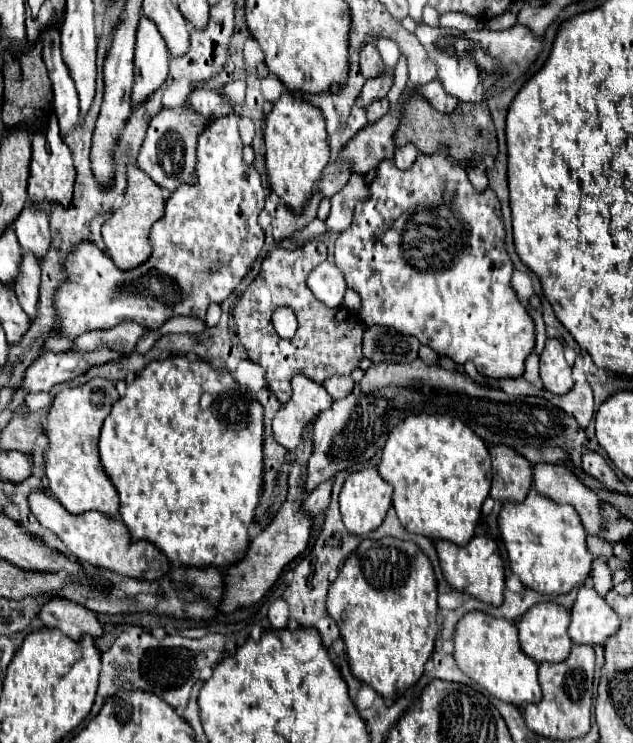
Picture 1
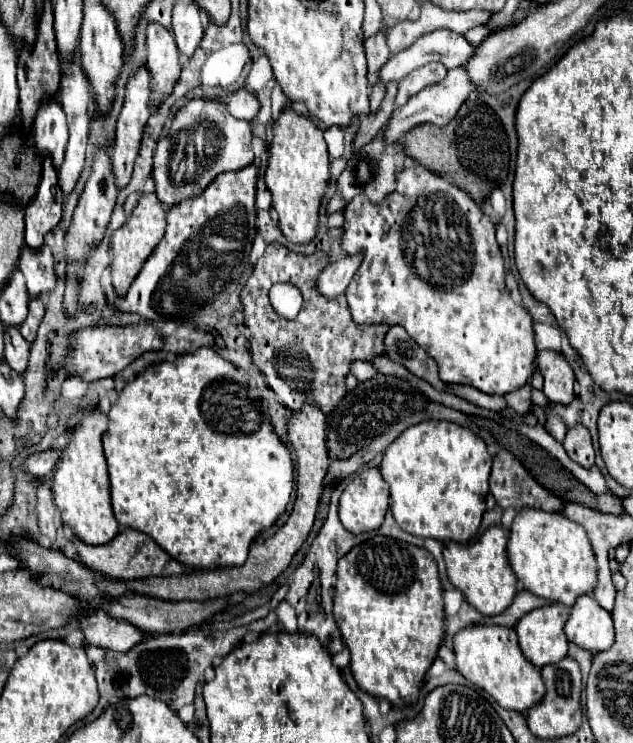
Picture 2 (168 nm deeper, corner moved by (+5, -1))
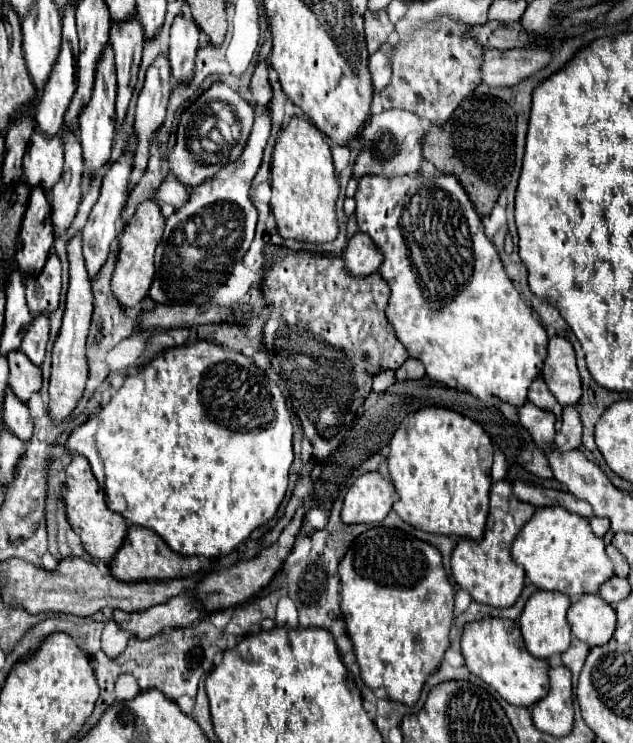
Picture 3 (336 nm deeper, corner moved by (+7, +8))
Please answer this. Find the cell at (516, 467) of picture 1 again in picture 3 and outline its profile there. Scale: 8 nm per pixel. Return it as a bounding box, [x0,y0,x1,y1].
[512,481,592,517]

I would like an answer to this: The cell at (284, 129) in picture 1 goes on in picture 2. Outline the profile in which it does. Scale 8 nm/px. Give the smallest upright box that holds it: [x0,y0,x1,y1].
[266,108,330,244]

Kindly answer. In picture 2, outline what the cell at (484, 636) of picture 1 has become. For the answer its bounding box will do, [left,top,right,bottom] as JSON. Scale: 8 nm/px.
[454,624,546,712]

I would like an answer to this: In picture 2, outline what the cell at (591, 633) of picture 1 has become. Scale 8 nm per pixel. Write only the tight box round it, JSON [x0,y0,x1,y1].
[564,594,614,652]

